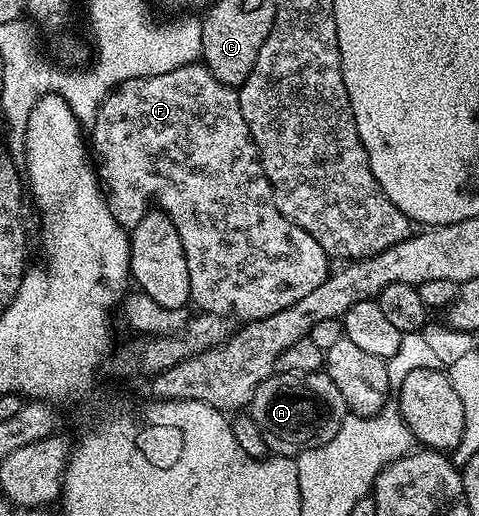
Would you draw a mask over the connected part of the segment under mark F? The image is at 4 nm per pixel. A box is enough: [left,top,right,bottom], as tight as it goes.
[88,63,332,323]

